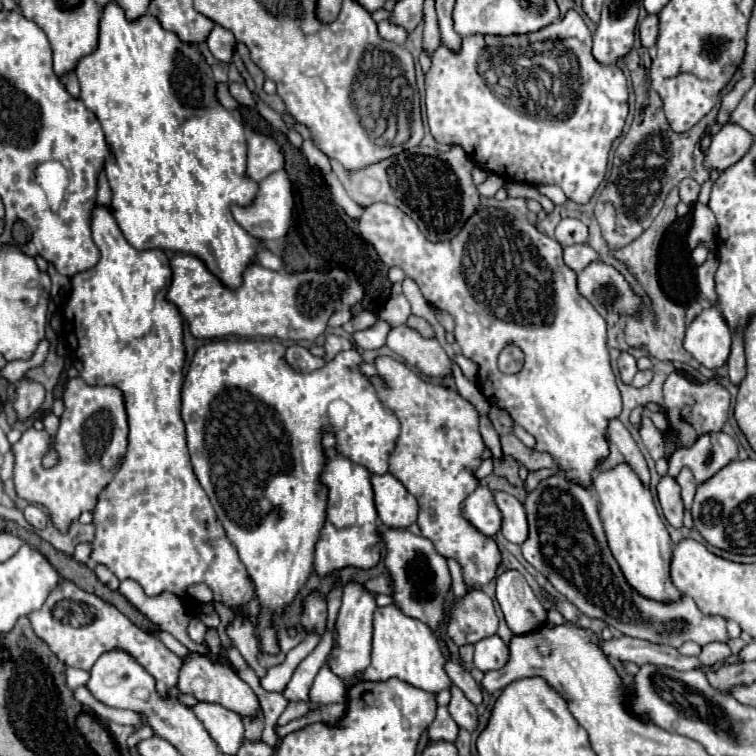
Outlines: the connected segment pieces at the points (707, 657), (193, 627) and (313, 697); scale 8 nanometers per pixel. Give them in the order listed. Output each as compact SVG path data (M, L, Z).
M716 642L716 644L706 644L706 646L702 648L702 654L700 654L698 658L700 658L700 662L702 662L704 666L714 666L714 664L718 664L718 662L724 662L724 660L730 658L730 656L732 656L732 650L730 650L726 644Z
M192 618L190 626L188 626L188 636L198 642L198 644L204 644L204 634L206 634L206 626L202 624L202 620L198 618Z
M320 668L314 686L310 690L310 710L316 710L320 706L326 704L334 704L334 702L344 702L346 700L346 692L344 692L344 684L342 680L330 672L330 668Z

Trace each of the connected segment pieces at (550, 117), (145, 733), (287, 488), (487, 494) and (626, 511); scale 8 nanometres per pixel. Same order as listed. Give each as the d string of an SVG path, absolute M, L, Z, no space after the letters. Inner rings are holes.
M570 10L566 16L556 20L556 24L550 24L548 28L542 28L540 32L528 34L528 36L468 36L462 40L460 52L448 52L448 48L440 46L432 56L432 68L426 74L426 108L428 108L428 126L430 134L436 138L436 142L446 146L460 146L468 158L480 166L486 172L498 174L504 180L510 182L522 182L522 184L554 184L564 190L568 200L576 204L588 204L600 182L604 180L606 166L608 166L608 152L612 142L622 134L624 120L628 116L628 88L626 88L626 76L618 66L600 64L592 56L592 34L588 26L584 24L582 16Z
M142 724L142 726L138 726L138 728L128 736L126 744L128 744L128 748L134 748L140 740L150 738L150 736L154 736L154 734L156 734L156 732L154 732L154 728L152 728L150 724Z
M212 340L212 342L206 342L204 346L200 346L200 348L196 350L196 354L194 354L194 358L192 358L192 364L190 364L190 368L188 368L188 374L186 374L186 378L184 378L184 388L182 388L182 418L184 418L184 424L186 424L186 436L188 436L190 460L192 460L194 472L196 472L196 476L198 476L198 480L200 480L202 488L206 490L206 494L208 494L208 498L210 498L210 502L212 502L212 506L214 506L216 514L218 514L218 520L222 522L222 526L224 526L224 530L226 530L226 536L228 536L228 538L230 538L230 542L236 546L238 556L240 556L242 564L246 566L248 576L250 576L250 580L252 580L252 584L254 584L256 598L258 598L258 604L260 604L260 614L258 614L258 628L256 628L256 632L258 632L258 650L260 650L262 654L278 654L278 652L280 652L278 638L276 638L276 628L274 628L274 618L276 618L276 616L280 616L280 614L286 610L286 606L288 606L290 602L294 602L296 594L298 594L302 588L304 588L304 584L308 582L308 578L310 578L310 574L312 574L312 564L314 564L314 548L316 548L316 542L318 542L318 538L320 538L320 530L322 530L322 526L324 526L324 522L326 522L326 496L328 496L328 488L326 488L326 486L320 482L322 468L324 468L324 464L328 462L328 456L326 456L324 446L322 446L322 432L324 432L324 430L326 430L326 432L332 432L332 434L334 434L334 438L336 438L336 450L338 450L342 456L350 458L354 464L364 466L364 468L366 468L370 474L386 474L386 472L388 472L388 460L390 460L390 454L392 454L392 450L394 450L394 446L396 446L396 438L398 438L398 434L400 434L400 422L398 422L396 414L394 414L392 410L388 410L388 408L386 408L386 406L380 402L380 398L378 398L378 394L376 394L376 390L374 390L372 382L370 382L370 380L368 380L368 378L366 378L366 376L364 376L360 370L356 370L356 366L364 362L364 360L362 360L362 356L360 356L356 350L340 352L340 354L336 354L336 358L334 358L334 360L326 362L322 368L318 368L318 370L314 370L314 372L308 372L308 374L300 374L300 372L292 370L292 368L288 366L286 358L284 358L284 352L286 352L286 346L284 346L282 342L262 342L262 340L234 340L234 342L230 342L230 340Z
M478 486L464 500L462 516L484 536L494 536L500 530L500 510L492 504L492 490L486 486Z
M618 464L614 470L598 474L594 478L594 490L600 498L600 518L604 522L608 546L626 582L644 598L656 602L678 602L682 594L670 578L672 540L658 516L652 494L644 488L640 478L628 464Z

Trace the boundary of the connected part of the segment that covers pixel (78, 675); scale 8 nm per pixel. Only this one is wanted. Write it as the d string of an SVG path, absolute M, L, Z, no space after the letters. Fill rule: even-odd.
M66 668L66 684L74 690L78 686L84 686L88 682L88 672L80 670L80 668Z

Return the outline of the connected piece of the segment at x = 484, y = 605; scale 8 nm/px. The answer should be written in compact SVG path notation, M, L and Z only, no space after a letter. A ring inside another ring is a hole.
M470 588L460 600L452 602L448 614L446 636L456 644L476 644L482 638L494 636L498 630L498 616L494 602L480 588Z

